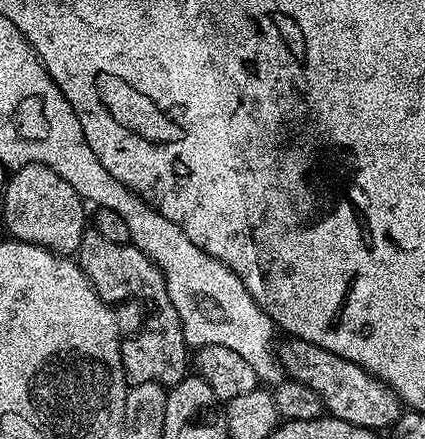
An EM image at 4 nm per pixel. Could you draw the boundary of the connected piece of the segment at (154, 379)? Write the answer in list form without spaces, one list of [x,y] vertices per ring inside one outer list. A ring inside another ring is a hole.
[[[87,228],[84,239],[80,239],[80,247],[76,254],[78,266],[84,271],[84,275],[92,283],[92,287],[106,301],[119,303],[118,301],[130,301],[135,297],[138,301],[150,301],[150,318],[142,325],[142,330],[135,337],[127,336],[122,343],[122,366],[126,372],[126,380],[130,383],[160,383],[167,387],[180,383],[188,376],[188,346],[184,339],[182,320],[176,315],[176,307],[168,299],[166,280],[164,275],[132,243],[121,245],[112,243],[112,239],[104,239],[100,231],[94,228]]]

